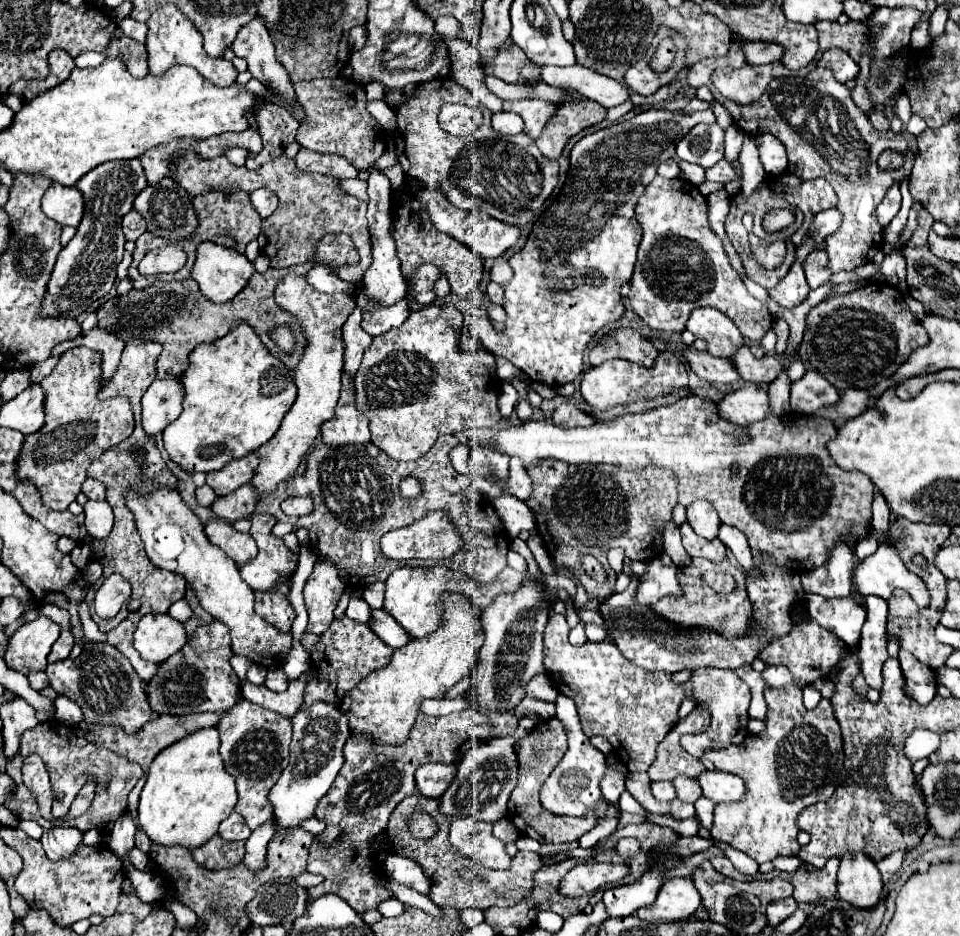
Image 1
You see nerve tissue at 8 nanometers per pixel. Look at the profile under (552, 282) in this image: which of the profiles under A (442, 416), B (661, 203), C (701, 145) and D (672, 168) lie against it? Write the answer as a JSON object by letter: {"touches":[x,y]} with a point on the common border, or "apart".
{"A":{"touches":[488,350]},"B":{"touches":[640,226]},"C":{"touches":[688,131]},"D":{"touches":[663,162]}}

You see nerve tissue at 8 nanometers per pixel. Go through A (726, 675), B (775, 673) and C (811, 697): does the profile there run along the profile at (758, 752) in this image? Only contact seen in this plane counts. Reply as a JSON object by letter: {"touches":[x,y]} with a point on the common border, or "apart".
{"A":{"touches":[727,746]},"B":{"touches":[786,684]},"C":{"touches":[804,703]}}

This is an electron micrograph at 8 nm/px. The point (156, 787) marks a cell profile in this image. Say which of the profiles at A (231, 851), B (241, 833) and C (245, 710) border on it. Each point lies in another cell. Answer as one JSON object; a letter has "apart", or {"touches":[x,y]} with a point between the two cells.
{"A":{"touches":[205,842]},"B":{"touches":[222,821]},"C":{"touches":[226,769]}}

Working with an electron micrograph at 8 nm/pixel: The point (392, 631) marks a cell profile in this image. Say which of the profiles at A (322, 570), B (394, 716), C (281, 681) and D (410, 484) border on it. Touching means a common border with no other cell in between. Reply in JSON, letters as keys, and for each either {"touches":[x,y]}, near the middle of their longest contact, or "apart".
{"A":"apart","B":{"touches":[403,646]},"C":"apart","D":"apart"}

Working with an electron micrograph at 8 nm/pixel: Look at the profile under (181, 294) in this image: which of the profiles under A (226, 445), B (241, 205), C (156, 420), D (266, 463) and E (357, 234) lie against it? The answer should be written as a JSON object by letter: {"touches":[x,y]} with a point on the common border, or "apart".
{"A":{"touches":[229,332]},"B":{"touches":[182,279]},"C":{"touches":[168,376]},"D":{"touches":[276,301]},"E":{"touches":[279,268]}}

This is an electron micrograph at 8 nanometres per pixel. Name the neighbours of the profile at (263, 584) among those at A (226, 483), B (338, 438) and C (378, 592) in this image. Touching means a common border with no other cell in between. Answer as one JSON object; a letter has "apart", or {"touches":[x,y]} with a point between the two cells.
{"A":"apart","B":"apart","C":"apart"}

